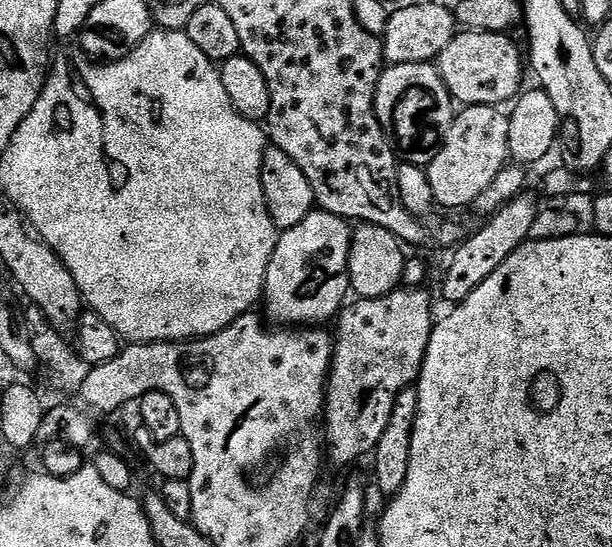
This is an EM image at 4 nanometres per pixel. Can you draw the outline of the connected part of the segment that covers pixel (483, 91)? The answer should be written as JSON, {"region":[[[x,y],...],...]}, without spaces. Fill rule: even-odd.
{"region":[[[461,31],[451,39],[451,43],[447,43],[447,47],[443,47],[435,64],[454,102],[460,103],[462,106],[495,105],[501,107],[504,106],[504,101],[512,102],[522,92],[521,61],[523,65],[523,53],[522,50],[521,53],[517,50],[516,43],[509,36],[508,32]]]}

